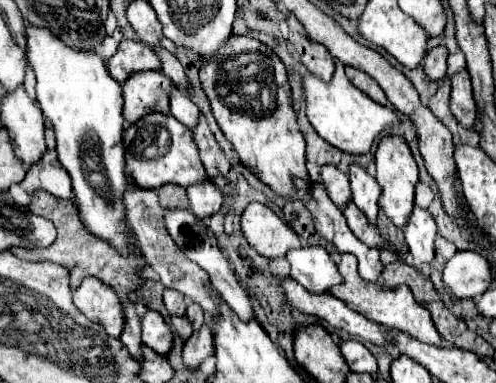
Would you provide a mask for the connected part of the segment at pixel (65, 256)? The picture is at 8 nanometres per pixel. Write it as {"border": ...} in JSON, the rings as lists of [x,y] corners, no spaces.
{"border":[[[39,189],[33,193],[27,209],[35,215],[41,215],[41,217],[53,221],[53,225],[57,227],[57,241],[53,241],[45,249],[39,249],[39,259],[53,261],[53,263],[67,267],[69,277],[71,277],[71,283],[69,283],[71,289],[77,289],[85,277],[97,277],[99,281],[109,285],[117,295],[123,297],[123,295],[135,291],[143,283],[141,277],[137,275],[137,269],[141,269],[145,265],[143,255],[123,257],[113,247],[107,247],[107,243],[95,239],[95,235],[87,235],[87,231],[83,231],[83,225],[79,221],[77,207],[69,199],[57,199],[51,193]]]}

